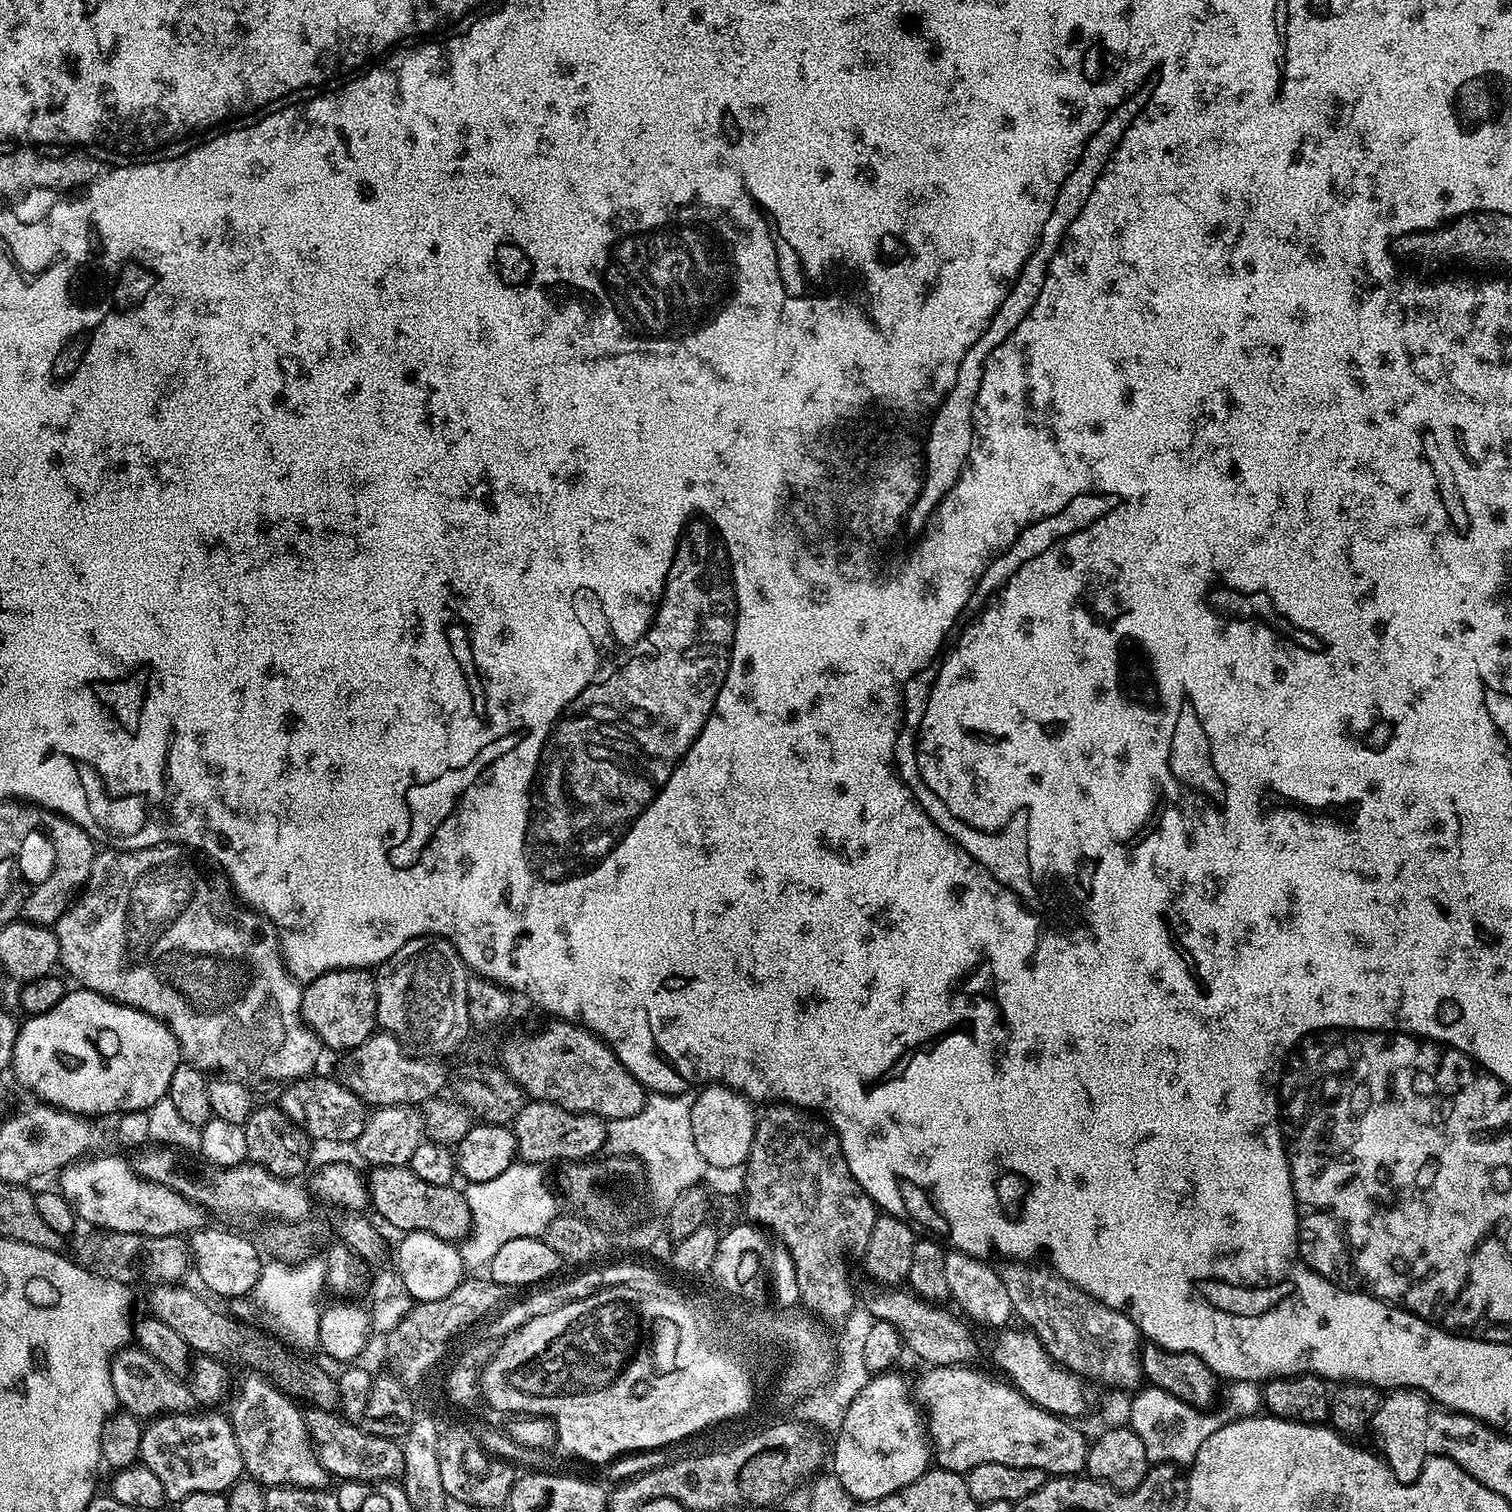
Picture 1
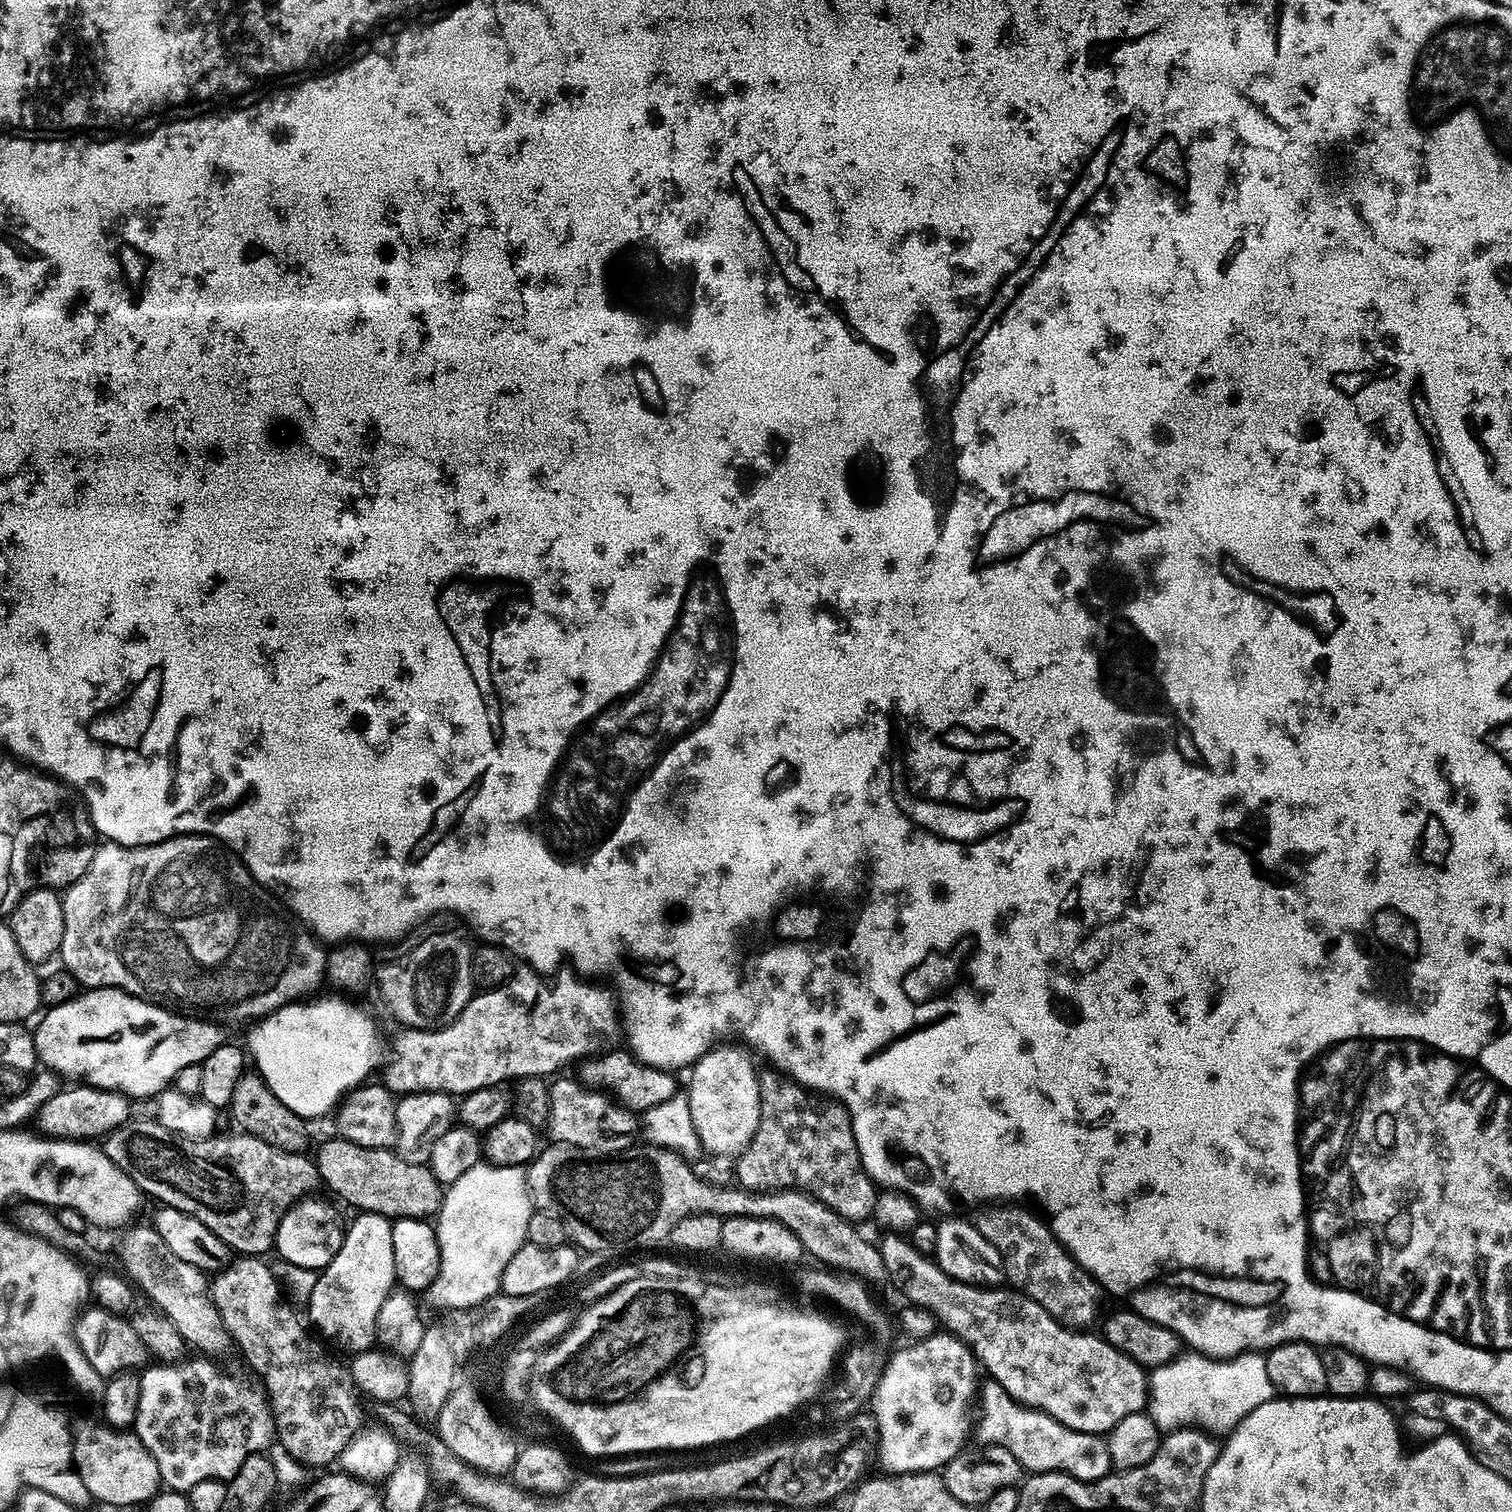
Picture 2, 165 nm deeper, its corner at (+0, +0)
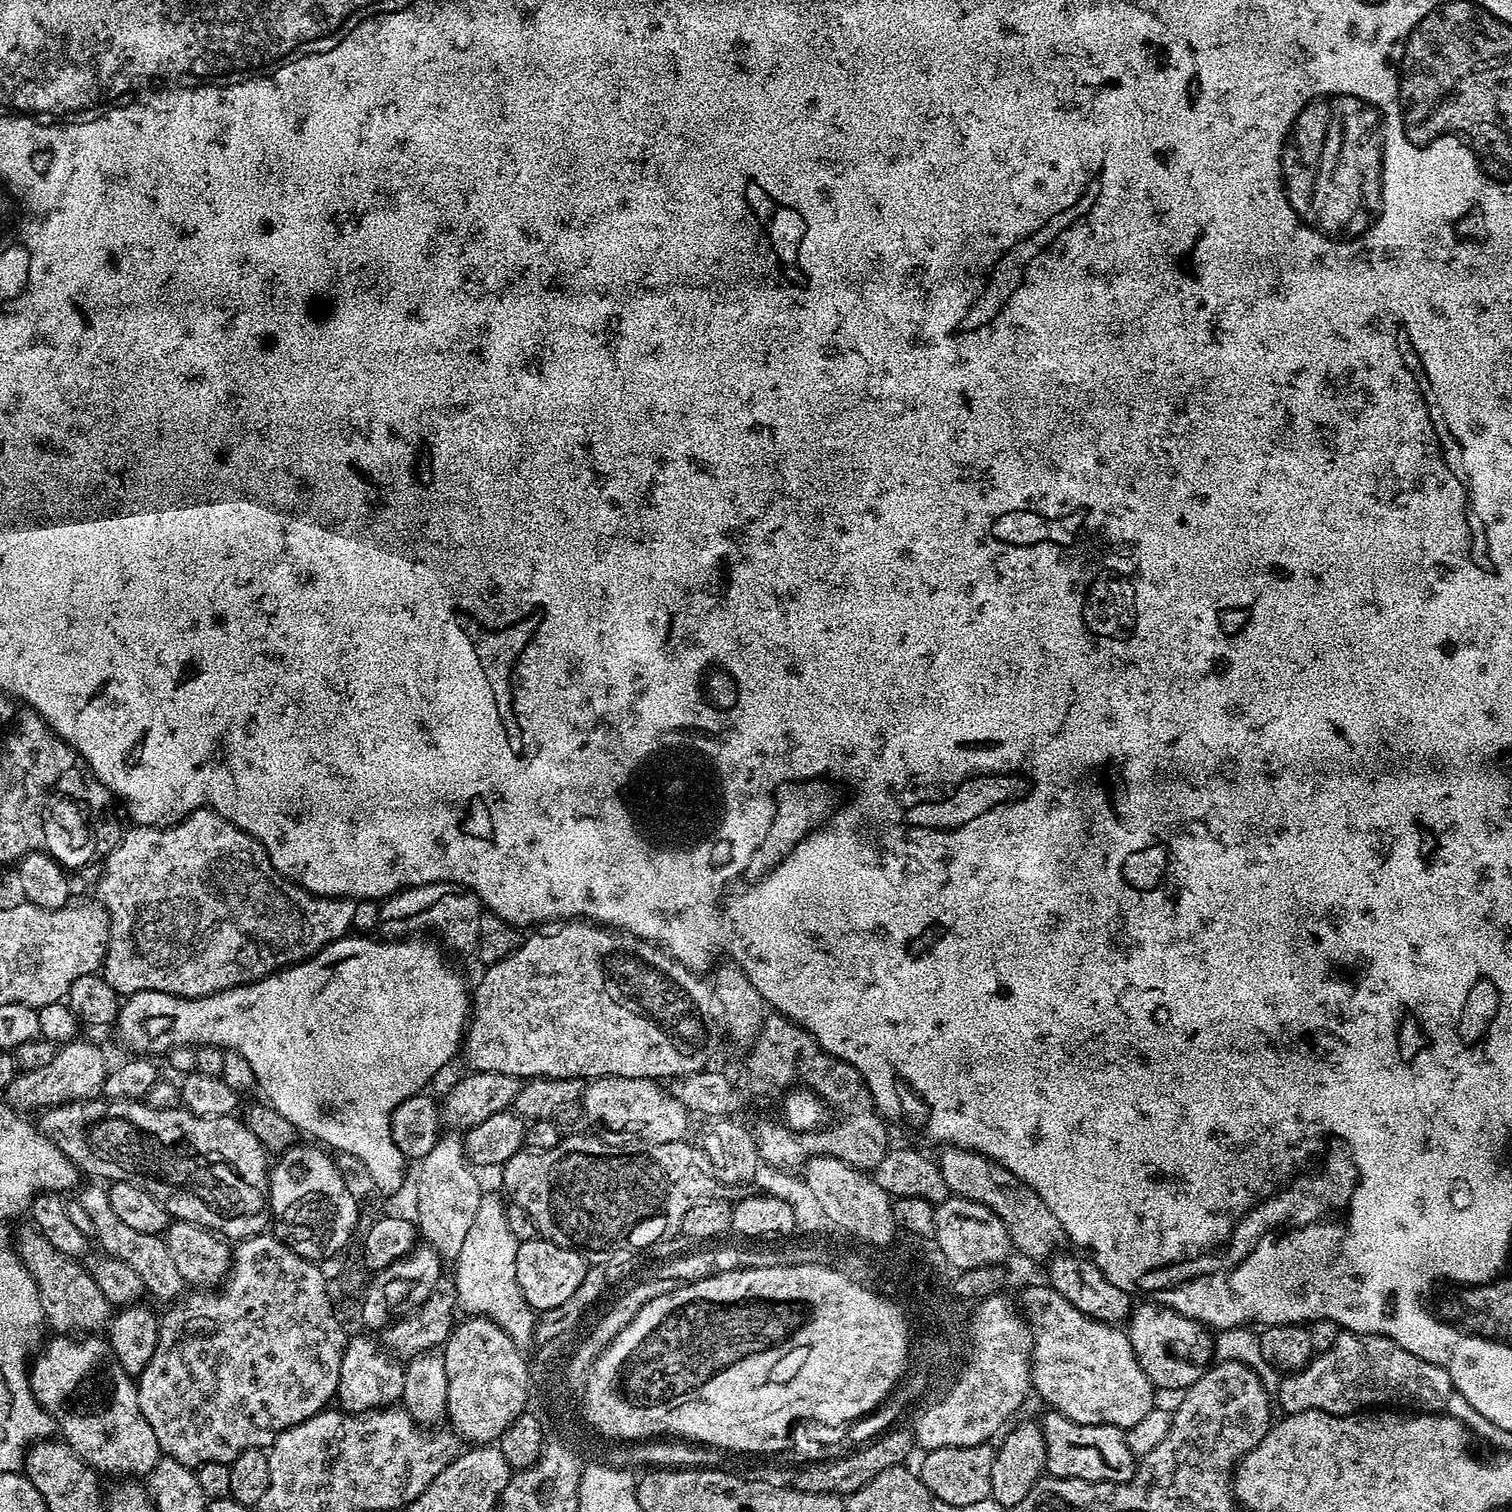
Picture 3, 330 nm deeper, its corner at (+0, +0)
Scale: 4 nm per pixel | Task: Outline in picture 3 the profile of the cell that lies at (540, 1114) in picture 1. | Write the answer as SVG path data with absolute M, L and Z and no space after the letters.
M598 1076L585 1083L578 1107L591 1131L608 1144L627 1147L678 1141L687 1135L690 1113L662 1087L654 1080Z

